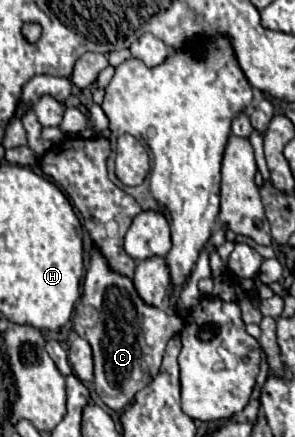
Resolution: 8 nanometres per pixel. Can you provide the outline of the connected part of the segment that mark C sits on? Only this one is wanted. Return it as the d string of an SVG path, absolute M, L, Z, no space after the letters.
M92 248L84 294L74 310L74 330L92 346L94 390L110 410L122 414L134 396L154 380L162 364L166 342L176 330L182 330L182 324L178 316L168 316L154 306L146 306L136 294L132 280L114 272L100 248Z

